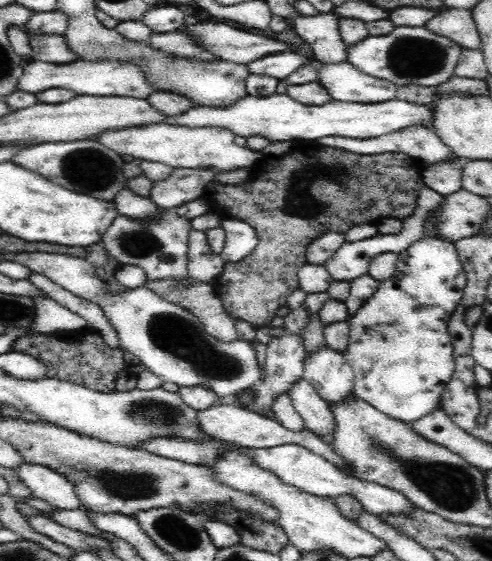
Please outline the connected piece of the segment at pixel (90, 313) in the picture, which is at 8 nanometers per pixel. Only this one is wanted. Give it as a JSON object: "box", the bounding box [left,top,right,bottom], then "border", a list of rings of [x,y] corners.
{"box":[28,272,119,349],"border":[[[32,272],[28,276],[28,281],[38,287],[39,291],[44,295],[67,307],[70,311],[86,318],[86,321],[92,324],[94,330],[97,330],[99,336],[108,344],[108,347],[112,349],[119,347],[118,332],[110,325],[108,318],[103,314],[103,309],[100,309],[100,306],[70,293],[67,289],[56,285],[56,283],[45,275]]]}

